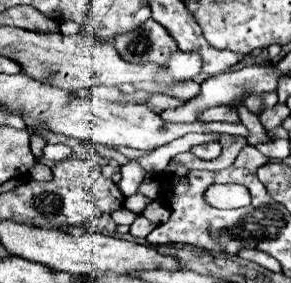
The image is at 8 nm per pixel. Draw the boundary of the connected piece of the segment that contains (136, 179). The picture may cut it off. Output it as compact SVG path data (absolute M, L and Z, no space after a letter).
M131 160L127 166L123 166L121 168L121 180L117 184L119 190L123 192L123 196L135 194L137 188L139 188L139 184L141 184L141 180L143 180L143 176L145 176L145 170L137 162Z

